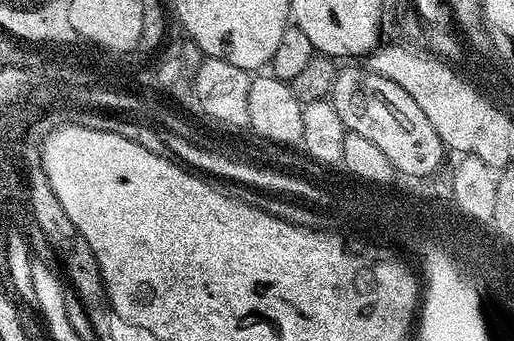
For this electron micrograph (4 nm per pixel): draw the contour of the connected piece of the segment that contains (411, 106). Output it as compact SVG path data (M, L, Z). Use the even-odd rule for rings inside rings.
M350 67L334 76L332 102L347 132L372 141L388 157L399 176L411 175L414 181L433 176L442 163L444 146L423 110L395 81L361 69Z

